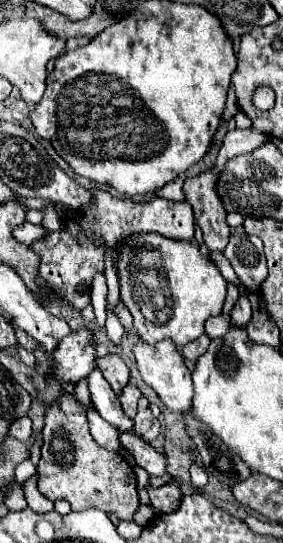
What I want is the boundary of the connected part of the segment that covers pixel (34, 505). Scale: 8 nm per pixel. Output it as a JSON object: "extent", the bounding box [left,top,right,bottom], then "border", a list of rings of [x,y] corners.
{"extent":[24,476,54,514],"border":[[[34,476],[30,482],[24,484],[24,494],[26,494],[28,506],[30,506],[34,512],[44,514],[44,512],[54,510],[54,504],[48,502],[48,498],[44,498],[44,496],[38,492],[38,488],[36,488],[36,476]]]}

